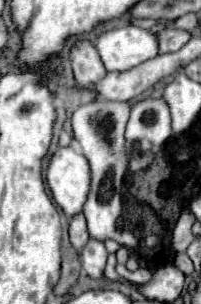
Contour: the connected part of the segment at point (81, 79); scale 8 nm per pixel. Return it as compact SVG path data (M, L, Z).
M89 39L75 41L69 57L71 57L75 81L83 87L89 87L91 83L95 83L97 79L101 79L107 73L95 45Z

